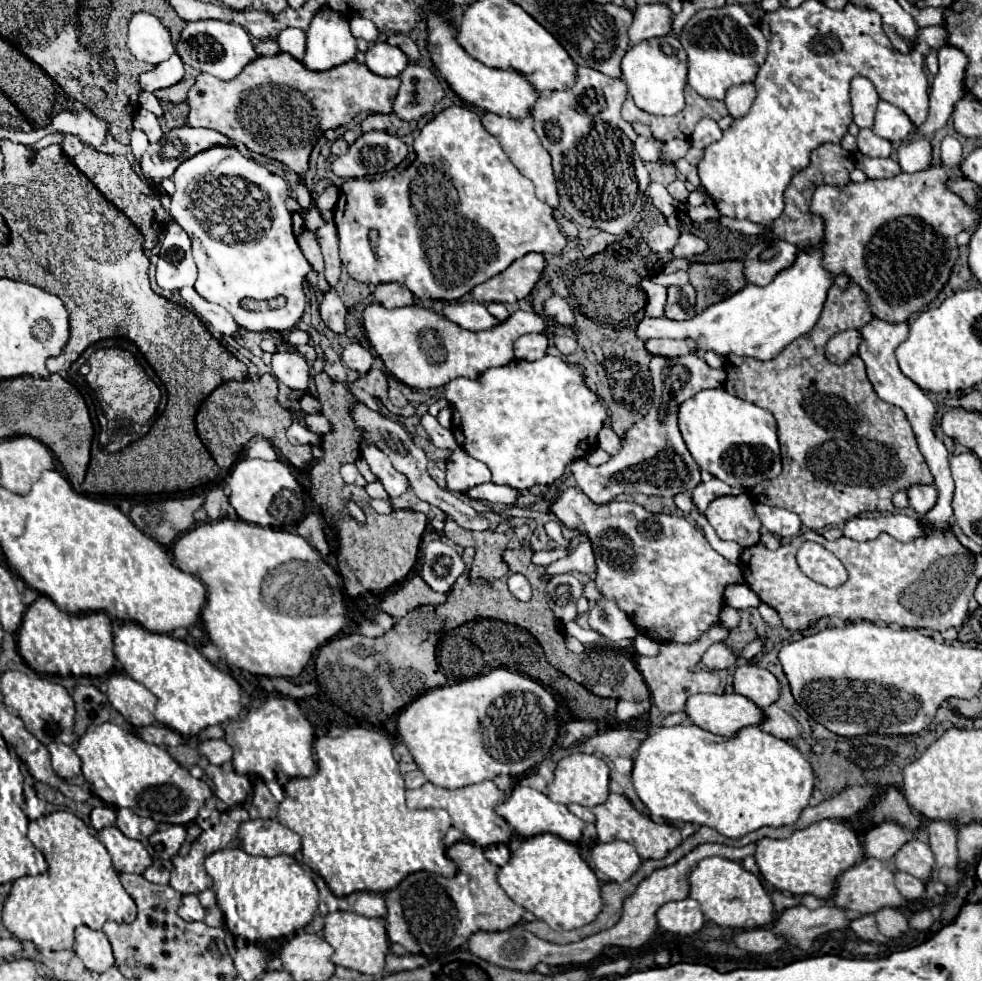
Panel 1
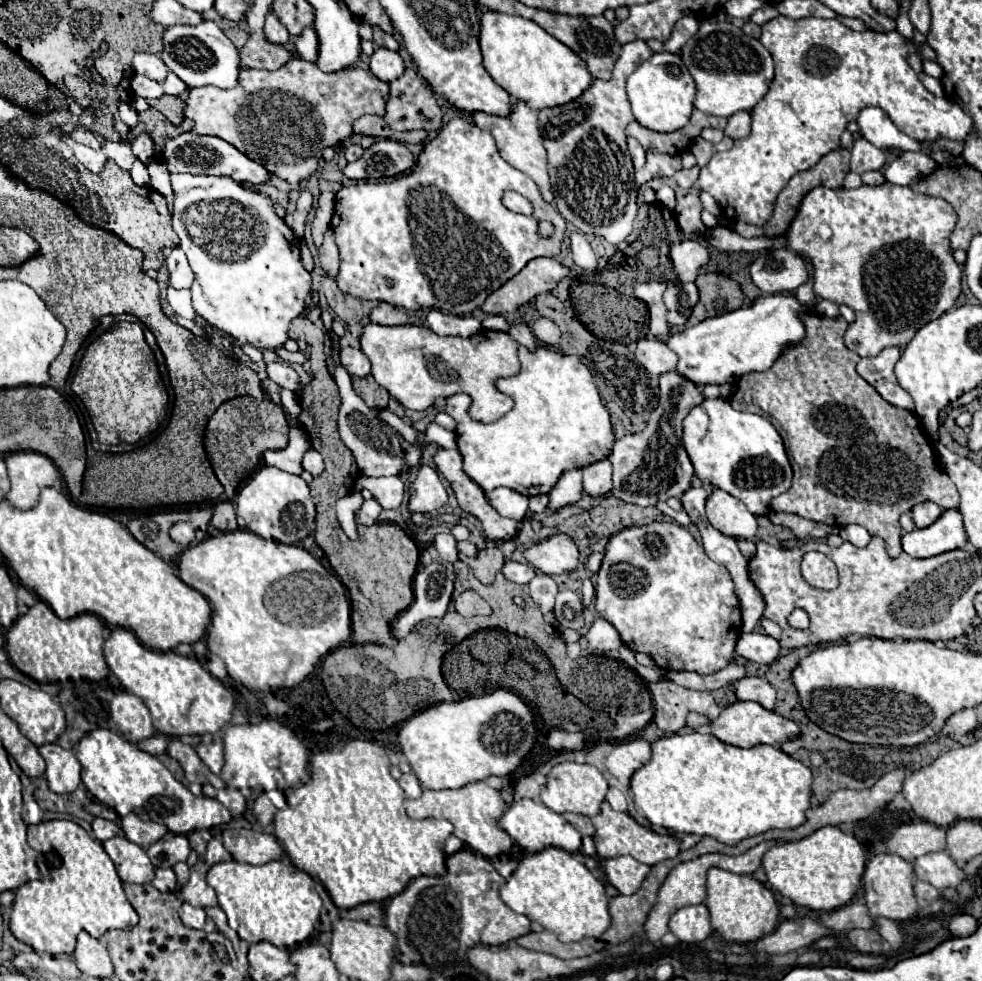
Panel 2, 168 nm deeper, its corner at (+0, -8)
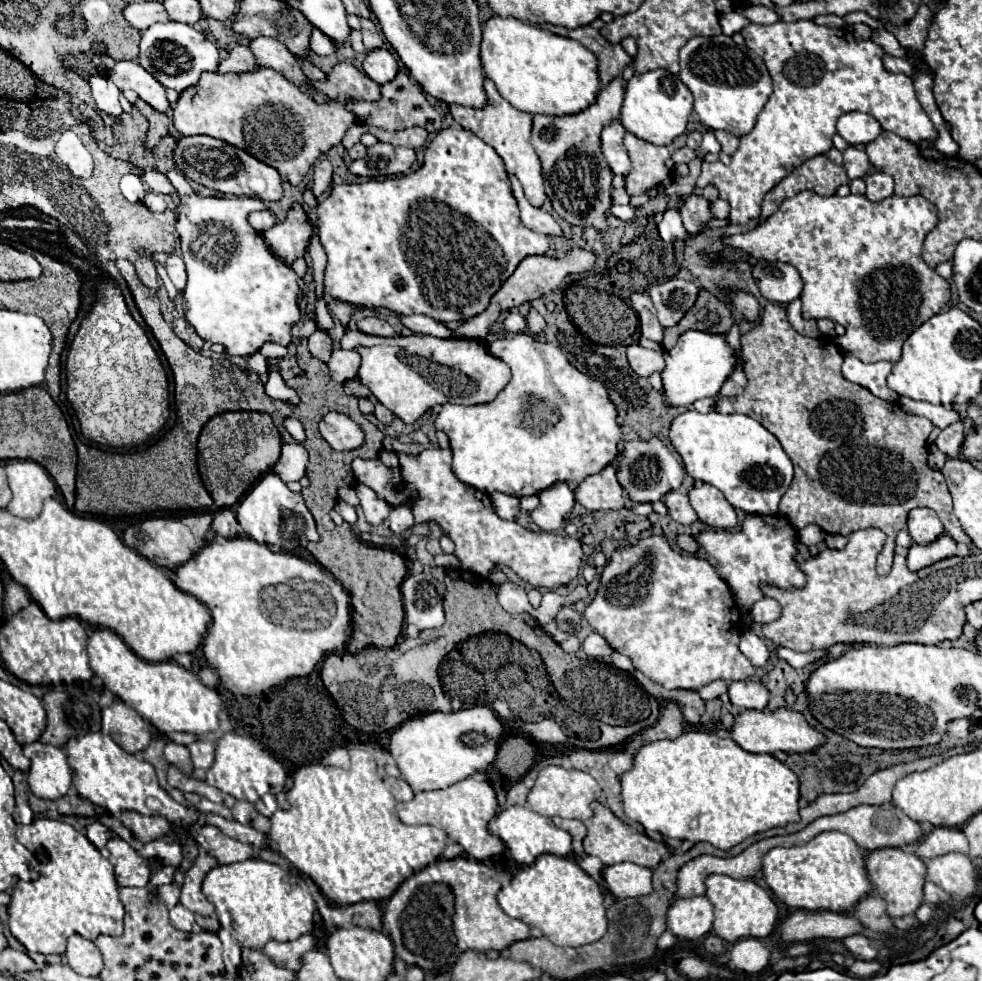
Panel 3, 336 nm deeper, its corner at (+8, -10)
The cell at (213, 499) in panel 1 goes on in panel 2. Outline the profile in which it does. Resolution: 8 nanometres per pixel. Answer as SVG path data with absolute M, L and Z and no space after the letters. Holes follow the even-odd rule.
M218 502L214 506L214 514L210 520L210 526L228 532L228 530L236 530L238 528L237 515L234 512L232 502Z

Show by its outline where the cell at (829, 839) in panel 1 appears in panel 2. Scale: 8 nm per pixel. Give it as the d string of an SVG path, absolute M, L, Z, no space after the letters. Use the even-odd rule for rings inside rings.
M824 826L798 842L776 844L762 858L762 868L774 890L794 904L818 912L830 912L854 898L860 888L864 864L866 856L860 842L836 826Z

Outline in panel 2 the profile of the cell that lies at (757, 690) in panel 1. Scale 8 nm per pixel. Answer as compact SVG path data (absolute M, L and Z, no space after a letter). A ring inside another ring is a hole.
M744 676L736 682L736 698L738 700L752 700L762 704L766 710L774 710L776 704L776 690L774 686L762 676Z

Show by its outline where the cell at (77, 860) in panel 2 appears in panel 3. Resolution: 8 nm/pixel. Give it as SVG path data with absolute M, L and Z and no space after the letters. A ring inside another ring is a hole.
M40 818L28 826L21 823L16 838L24 844L38 864L38 880L19 881L8 906L8 926L14 938L24 944L28 952L64 954L66 938L80 934L86 940L96 940L100 934L120 936L124 906L118 900L118 884L112 864L98 852L98 848L70 824Z

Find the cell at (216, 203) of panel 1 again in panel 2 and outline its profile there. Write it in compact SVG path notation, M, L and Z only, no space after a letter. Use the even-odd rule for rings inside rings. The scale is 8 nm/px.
M170 174L170 180L174 188L172 228L196 274L190 292L198 316L206 318L214 328L228 332L242 344L252 344L262 350L272 350L284 344L288 340L290 322L304 314L304 300L310 294L312 278L300 260L300 240L274 212L274 200L228 176Z

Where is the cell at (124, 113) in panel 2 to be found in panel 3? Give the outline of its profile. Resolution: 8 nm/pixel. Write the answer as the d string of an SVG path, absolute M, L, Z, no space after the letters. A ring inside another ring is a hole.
M98 74L90 76L88 82L90 82L90 88L92 88L92 98L96 102L96 108L104 110L106 114L120 116L122 108L120 108L120 102L118 102L118 96L120 96L118 86L108 76L98 76Z

